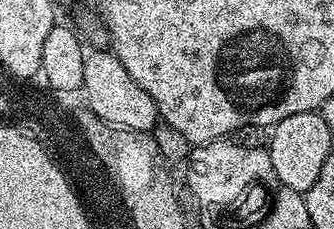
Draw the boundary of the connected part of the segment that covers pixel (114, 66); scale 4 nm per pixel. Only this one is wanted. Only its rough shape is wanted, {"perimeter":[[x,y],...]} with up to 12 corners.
{"perimeter":[[110,52],[83,60],[88,113],[121,129],[152,131],[155,100]]}

